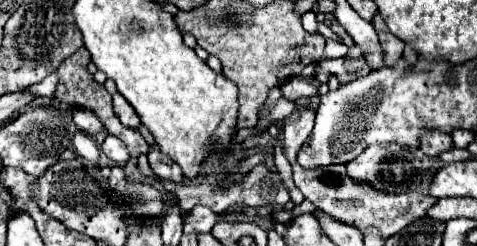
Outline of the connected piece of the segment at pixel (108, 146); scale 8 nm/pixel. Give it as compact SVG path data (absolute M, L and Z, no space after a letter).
M107 136L105 142L103 142L103 154L107 158L111 158L113 162L127 162L129 160L129 154L127 154L127 148L121 140L117 140L117 136Z

